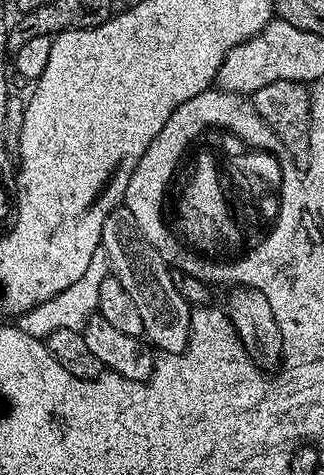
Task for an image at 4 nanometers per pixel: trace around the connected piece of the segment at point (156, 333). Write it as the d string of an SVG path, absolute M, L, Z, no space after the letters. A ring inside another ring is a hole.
M120 207L107 216L101 249L110 272L119 280L121 287L129 291L133 303L137 303L146 340L156 350L163 349L159 351L164 354L185 352L191 338L192 306L175 286L175 278L167 262L161 259L149 239L145 239L143 229L137 227L133 211Z

